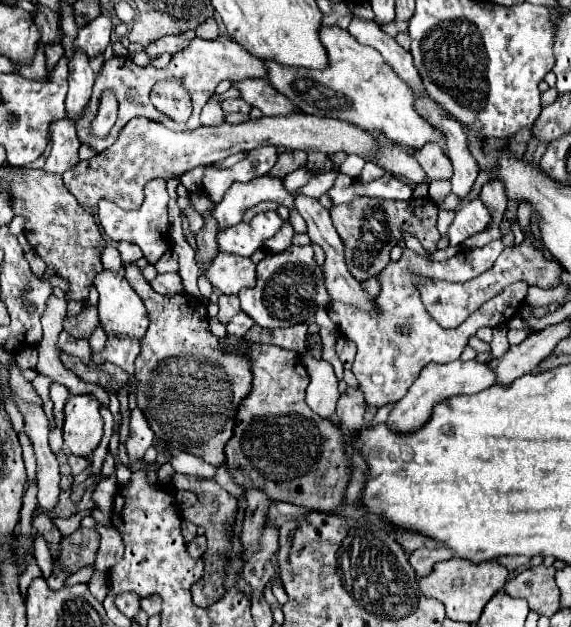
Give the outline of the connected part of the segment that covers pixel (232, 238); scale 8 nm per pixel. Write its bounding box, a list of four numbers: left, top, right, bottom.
[217,211,283,257]

